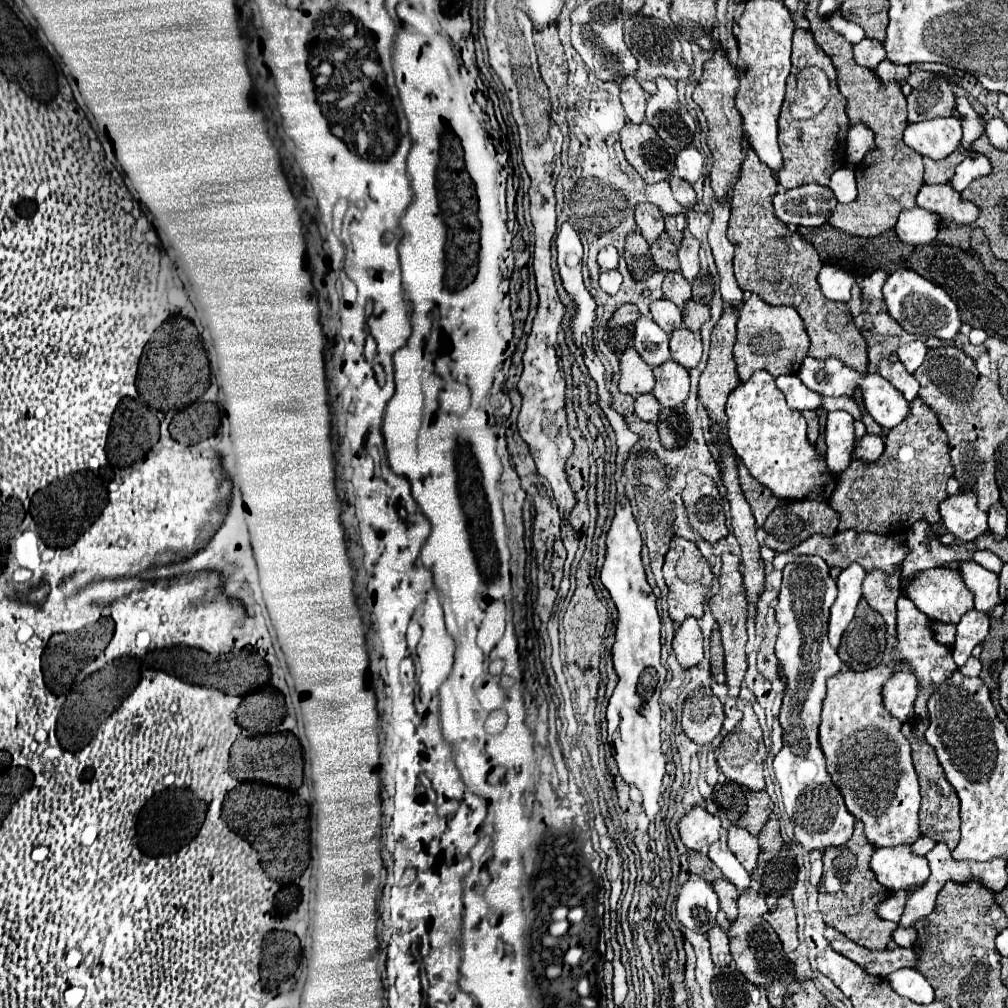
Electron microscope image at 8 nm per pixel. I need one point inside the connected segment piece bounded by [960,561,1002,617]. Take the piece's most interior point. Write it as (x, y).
(984, 584)

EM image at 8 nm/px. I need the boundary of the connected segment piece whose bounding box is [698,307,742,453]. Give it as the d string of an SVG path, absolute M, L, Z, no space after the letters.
M728 307L722 315L722 319L716 323L714 331L712 331L712 347L710 347L710 357L708 357L708 365L700 377L700 383L698 383L698 399L700 403L704 405L706 409L706 415L710 419L710 435L712 439L716 441L716 445L724 451L724 453L732 453L732 447L730 447L730 441L728 441L728 435L726 435L726 413L724 413L724 407L726 407L726 401L728 401L728 395L742 383L740 381L740 375L736 371L736 361L734 361L734 343L736 343L736 311L732 307Z

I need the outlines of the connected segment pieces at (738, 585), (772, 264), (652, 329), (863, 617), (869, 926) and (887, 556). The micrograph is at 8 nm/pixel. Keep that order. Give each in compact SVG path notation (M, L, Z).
M732 553L722 555L722 571L720 571L718 583L720 583L720 591L710 597L708 607L712 609L712 615L714 615L716 623L720 625L722 647L724 647L724 655L726 655L726 685L730 687L728 693L732 697L736 697L738 691L740 691L740 683L744 679L744 673L748 669L748 663L746 663L746 641L748 641L748 633L746 633L746 595L744 595L744 585L742 585L740 559L736 555L732 555Z
M752 145L742 163L740 181L732 191L732 215L728 223L728 241L734 245L734 275L742 291L760 295L770 305L790 305L798 311L810 337L808 355L814 359L840 359L858 373L868 373L868 345L856 327L846 303L824 299L816 275L822 267L818 251L800 233L790 231L772 211L778 181L764 165Z
M642 315L636 321L634 349L650 367L658 367L670 359L668 335L654 323L650 315Z
M860 599L856 615L842 635L838 649L840 659L856 671L866 671L882 661L880 651L886 647L886 623L884 619Z
M856 819L852 839L840 847L828 847L824 849L824 875L822 883L818 887L818 905L820 913L824 915L824 923L842 931L848 939L854 943L870 949L870 951L882 951L892 943L892 933L896 931L896 923L884 921L878 915L878 905L888 899L892 893L888 887L880 885L874 871L870 869L870 861L876 847L868 843L864 835L864 823Z
M838 531L832 537L824 537L824 535L812 535L810 539L806 539L804 543L800 543L798 547L794 547L788 553L776 553L772 559L774 569L782 569L786 563L790 563L792 559L796 559L796 555L802 553L810 553L810 555L820 555L830 567L838 565L840 569L846 569L850 563L860 563L866 571L872 569L884 569L884 571L894 571L898 565L902 565L904 555L908 553L906 549L906 536L901 535L899 538L893 535L878 535L878 533L856 533L856 531Z

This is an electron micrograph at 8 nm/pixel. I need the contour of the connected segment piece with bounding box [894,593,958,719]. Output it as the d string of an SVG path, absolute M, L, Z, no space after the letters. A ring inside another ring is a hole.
M902 593L898 597L898 611L896 611L896 659L904 661L918 683L918 697L914 701L914 711L918 719L928 719L926 703L934 695L934 691L952 677L952 673L958 669L958 665L952 659L952 649L948 645L942 645L934 639L930 619L918 611L918 607Z

